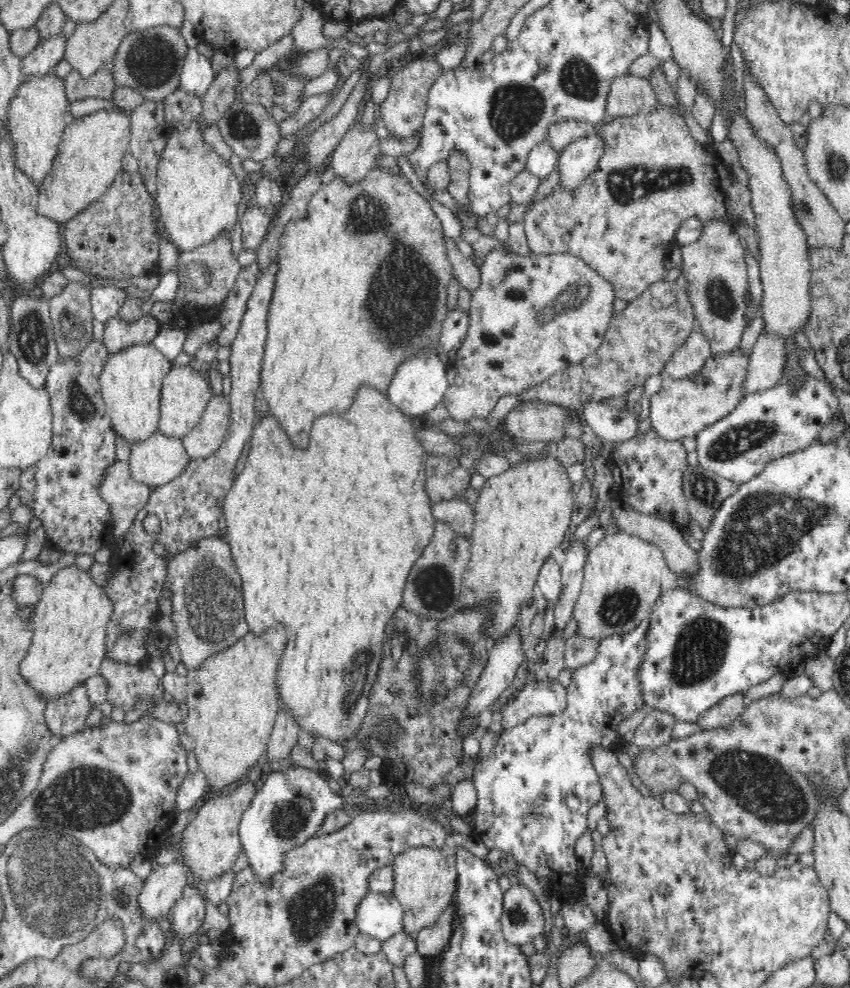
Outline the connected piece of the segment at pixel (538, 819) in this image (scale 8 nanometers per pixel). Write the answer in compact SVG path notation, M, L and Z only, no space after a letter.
M648 620L642 621L634 630L624 634L611 634L600 641L598 654L592 662L572 672L572 682L566 688L567 707L556 715L530 716L522 724L503 730L496 745L486 760L476 763L472 782L477 790L474 812L468 818L474 820L474 834L488 849L508 852L522 867L538 879L548 882L546 896L568 894L578 886L578 857L576 840L587 830L588 810L603 794L603 788L595 766L591 764L591 753L595 749L613 750L618 742L615 729L630 714L644 706L639 670L646 660Z

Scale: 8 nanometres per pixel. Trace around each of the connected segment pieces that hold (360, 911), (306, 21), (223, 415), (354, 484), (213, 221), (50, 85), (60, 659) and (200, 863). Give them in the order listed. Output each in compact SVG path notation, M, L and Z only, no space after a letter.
M368 891L357 907L356 925L380 942L403 930L403 909L393 893Z
M305 3L302 9L302 18L296 22L296 26L292 28L293 47L298 46L301 50L317 50L326 49L345 49L361 63L361 67L365 67L362 62L366 61L370 53L366 48L357 44L350 43L345 37L341 39L325 38L322 35L322 26L324 26L326 18L320 14L317 9L312 7L311 3Z
M225 395L214 396L200 423L182 439L191 460L206 459L224 442L231 420L228 399Z
M362 383L357 387L356 398L348 411L330 412L314 420L312 436L306 450L294 448L288 434L270 411L258 422L255 422L250 438L250 450L246 458L246 468L233 480L230 490L223 500L223 513L226 517L226 536L231 547L232 559L242 579L244 614L250 633L261 635L273 624L282 623L287 627L288 642L284 648L279 664L279 702L284 711L290 711L300 730L310 735L320 734L344 746L353 744L353 736L360 726L368 708L368 695L376 682L377 671L380 670L381 647L384 631L393 612L403 604L403 588L413 563L420 558L421 551L432 540L435 518L432 514L431 498L428 497L426 482L426 457L423 445L419 442L417 430L420 422L410 420L376 387Z
M194 127L169 130L167 145L164 146L160 160L157 162L157 198L156 206L165 226L166 237L174 243L179 252L188 252L201 247L222 233L229 235L233 230L237 216L238 204L244 195L248 203L251 193L241 191L238 179L230 166L201 137Z
M53 70L45 75L24 76L16 96L12 99L8 126L10 126L12 141L15 142L16 147L15 162L24 174L32 177L36 186L40 186L45 175L52 170L64 127L70 121L70 116L66 111L69 103L64 79L60 79Z
M66 566L44 584L32 618L32 640L20 663L20 674L38 693L52 699L99 674L107 650L107 626L113 613L104 587L94 583L90 572Z
M246 782L234 788L224 796L212 796L202 806L198 806L198 814L190 821L181 834L180 850L176 860L182 861L186 868L190 868L198 881L204 883L218 878L224 872L230 872L242 843L239 835L239 824L244 811L249 807L254 796L254 784Z

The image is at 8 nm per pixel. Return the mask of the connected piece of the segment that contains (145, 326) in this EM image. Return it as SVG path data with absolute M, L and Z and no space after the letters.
M116 314L104 323L102 341L109 352L121 351L135 343L152 343L161 327L151 314L143 314L137 320L121 319Z

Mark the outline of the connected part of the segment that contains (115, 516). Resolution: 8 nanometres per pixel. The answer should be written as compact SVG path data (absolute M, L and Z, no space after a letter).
M116 460L105 468L99 495L111 513L112 541L120 542L128 533L136 515L148 502L149 494L150 487L132 477L128 463Z

